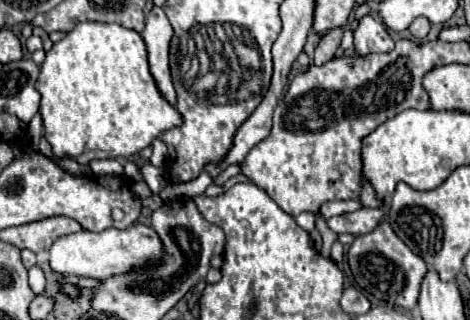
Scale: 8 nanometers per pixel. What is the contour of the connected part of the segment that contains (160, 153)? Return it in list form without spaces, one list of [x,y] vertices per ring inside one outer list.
[[[155,140],[153,144],[153,156],[149,158],[149,162],[157,168],[161,168],[165,164],[165,158],[167,158],[167,146],[161,142],[161,140]]]

